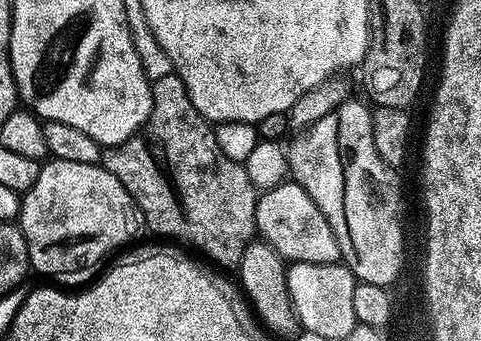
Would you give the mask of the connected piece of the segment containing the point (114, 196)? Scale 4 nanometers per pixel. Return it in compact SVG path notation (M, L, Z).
M50 158L42 164L36 182L22 196L20 227L28 246L31 269L42 276L66 280L77 272L86 272L89 268L96 267L105 256L112 255L117 248L136 239L138 231L143 231L144 217L132 194L124 190L120 178L102 167L101 163L68 162Z

